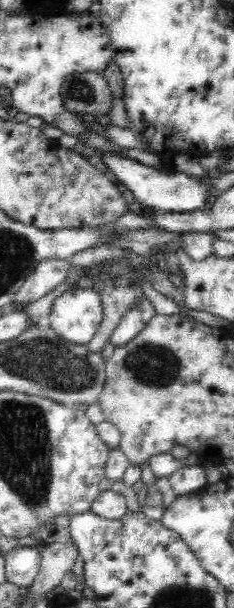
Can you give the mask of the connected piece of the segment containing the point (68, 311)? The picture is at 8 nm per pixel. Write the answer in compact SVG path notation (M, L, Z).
M74 287L55 298L45 325L66 343L86 345L97 333L102 317L98 291Z

